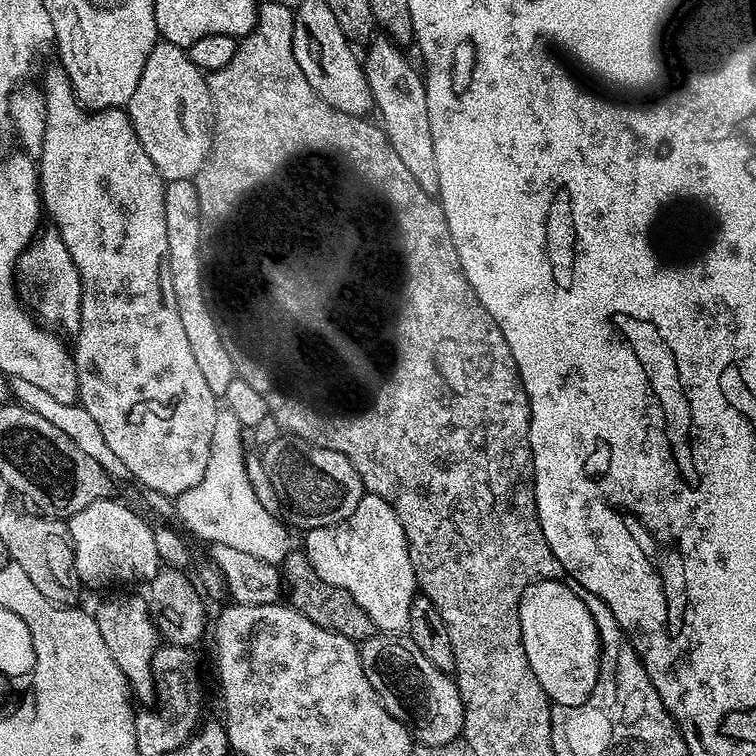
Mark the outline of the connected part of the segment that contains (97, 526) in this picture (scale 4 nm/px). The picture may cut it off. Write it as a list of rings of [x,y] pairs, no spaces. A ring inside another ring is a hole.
[[[116,498],[90,502],[86,510],[78,510],[67,521],[67,537],[72,546],[74,562],[76,563],[76,576],[81,585],[92,588],[100,588],[103,584],[120,584],[116,586],[132,586],[135,580],[150,582],[162,567],[162,561],[158,554],[158,545],[154,542],[152,533],[153,525],[147,524],[138,513],[124,504],[119,504]]]

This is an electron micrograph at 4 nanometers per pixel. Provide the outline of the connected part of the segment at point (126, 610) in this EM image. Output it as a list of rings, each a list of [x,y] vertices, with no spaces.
[[[132,590],[117,592],[120,592],[117,596],[106,597],[94,608],[98,634],[102,634],[114,662],[118,662],[118,670],[122,670],[122,674],[128,679],[128,687],[135,699],[157,699],[158,685],[152,680],[152,656],[158,647],[158,633],[156,625],[152,623],[149,601],[143,595],[135,596]]]

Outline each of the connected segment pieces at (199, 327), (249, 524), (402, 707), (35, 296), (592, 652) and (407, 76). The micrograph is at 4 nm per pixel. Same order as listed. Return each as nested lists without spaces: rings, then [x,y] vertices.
[[[170,180],[164,186],[164,205],[166,206],[166,246],[168,247],[168,265],[170,282],[174,286],[174,298],[178,302],[178,318],[182,318],[182,327],[186,329],[186,339],[190,341],[190,350],[202,369],[202,379],[206,386],[218,398],[226,394],[226,386],[234,379],[234,358],[218,334],[216,319],[212,316],[209,301],[204,299],[202,283],[202,249],[200,238],[202,225],[198,210],[198,190],[192,180]]]
[[[226,406],[221,407],[214,418],[214,438],[210,438],[210,459],[206,462],[206,474],[196,486],[190,486],[181,496],[175,497],[175,519],[180,519],[185,528],[193,532],[200,540],[208,540],[209,545],[221,544],[234,546],[234,550],[243,550],[256,558],[274,565],[283,563],[288,552],[292,550],[289,529],[279,520],[275,513],[263,509],[258,498],[254,496],[254,488],[246,474],[244,457],[244,440],[246,444],[246,429],[242,422],[234,415],[234,410]]]
[[[373,634],[359,645],[358,655],[366,682],[374,686],[384,709],[408,728],[417,745],[440,748],[463,733],[464,707],[455,679],[438,670],[411,640],[396,634]]]
[[[41,231],[16,259],[14,283],[19,299],[43,327],[75,334],[80,331],[82,282],[78,266],[74,266],[74,258],[70,258],[70,250],[66,250],[66,242],[62,242],[59,231],[51,231]]]
[[[563,579],[534,580],[526,586],[526,590],[520,596],[520,629],[522,630],[522,646],[526,650],[530,670],[534,670],[534,678],[538,678],[549,701],[560,708],[573,708],[582,706],[582,702],[590,698],[598,682],[600,635],[594,626],[594,618],[590,610],[586,610],[584,596],[571,583],[568,583],[569,585],[564,583]]]
[[[388,38],[380,39],[384,40],[373,39],[367,45],[368,53],[363,53],[362,56],[366,82],[370,82],[372,103],[375,111],[380,111],[379,123],[390,146],[394,146],[398,158],[402,158],[406,170],[410,170],[414,176],[414,182],[418,182],[422,190],[435,193],[438,189],[438,162],[434,162],[434,138],[430,138],[430,114],[424,77],[417,65],[415,68],[404,57],[405,49],[401,45]]]

